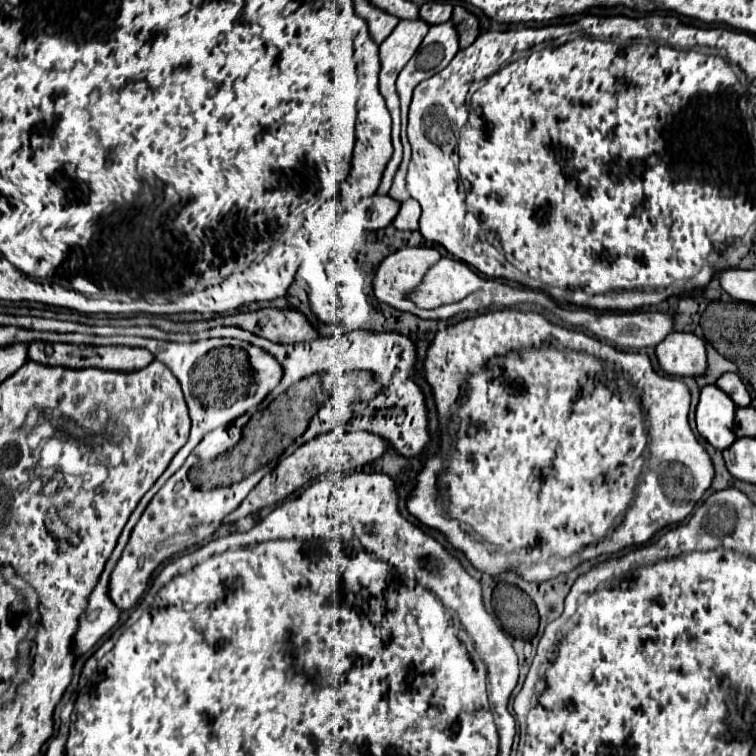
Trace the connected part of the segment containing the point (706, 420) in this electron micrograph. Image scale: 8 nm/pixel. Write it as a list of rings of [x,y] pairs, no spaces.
[[[707,384],[701,388],[695,420],[701,438],[705,438],[713,448],[725,450],[733,444],[733,400],[719,390],[715,384]]]

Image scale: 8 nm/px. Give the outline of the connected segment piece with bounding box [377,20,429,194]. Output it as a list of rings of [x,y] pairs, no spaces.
[[[401,20],[395,30],[389,34],[389,38],[381,44],[379,48],[379,56],[381,56],[381,72],[379,72],[379,90],[387,102],[387,108],[389,108],[389,114],[393,118],[393,156],[385,168],[385,174],[383,174],[383,180],[381,180],[381,186],[379,186],[379,194],[387,194],[389,188],[391,188],[391,182],[393,182],[393,176],[401,164],[401,156],[403,156],[403,146],[401,146],[401,138],[399,138],[399,96],[395,92],[395,80],[399,76],[399,72],[403,70],[403,66],[409,62],[409,58],[417,52],[419,44],[423,42],[425,34],[429,32],[429,24],[425,20]]]

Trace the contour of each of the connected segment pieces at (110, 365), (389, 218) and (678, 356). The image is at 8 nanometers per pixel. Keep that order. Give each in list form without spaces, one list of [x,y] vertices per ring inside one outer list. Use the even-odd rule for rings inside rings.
[[[33,342],[29,344],[29,360],[47,366],[69,366],[69,368],[103,368],[103,370],[121,370],[133,372],[145,368],[153,362],[153,354],[145,348],[129,348],[129,346],[77,346],[77,344],[63,344],[63,342]]]
[[[375,194],[375,196],[363,200],[363,208],[367,212],[365,228],[379,230],[379,228],[389,226],[395,220],[395,216],[399,214],[401,204],[397,200],[393,200],[391,196],[379,196],[379,194]]]
[[[671,332],[655,348],[659,366],[671,376],[701,376],[707,366],[705,342],[691,332]]]

